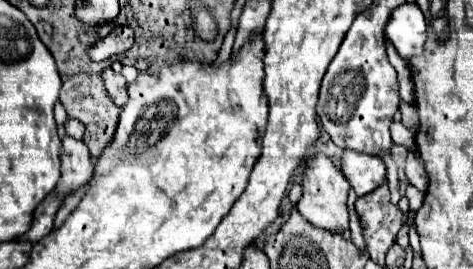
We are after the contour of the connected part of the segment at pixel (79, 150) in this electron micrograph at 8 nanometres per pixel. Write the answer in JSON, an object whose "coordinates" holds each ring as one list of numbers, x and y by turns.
{"coordinates":[[65,137,61,149,61,163,63,163,63,175,57,183,57,193,61,199,73,195,77,189,81,189,87,181,93,177,93,163,89,149,83,141,77,141,73,137]]}

